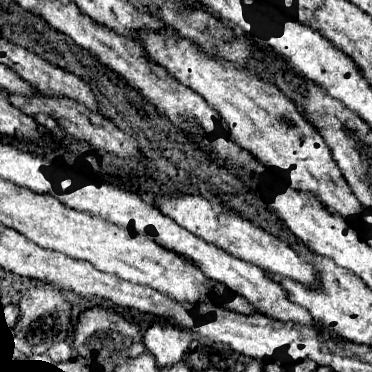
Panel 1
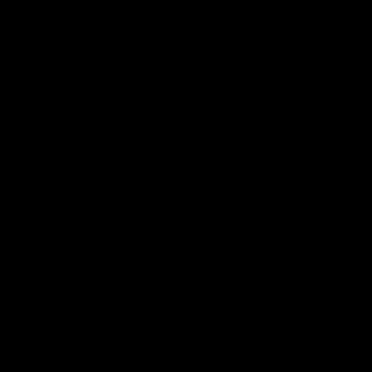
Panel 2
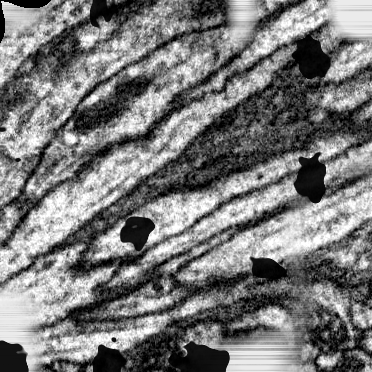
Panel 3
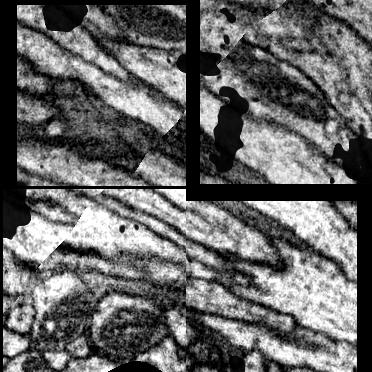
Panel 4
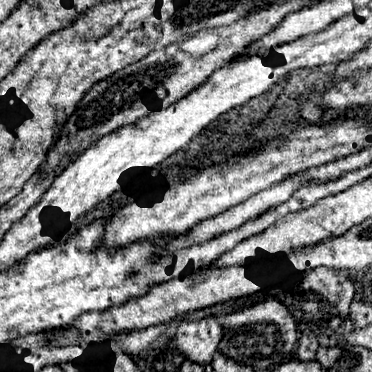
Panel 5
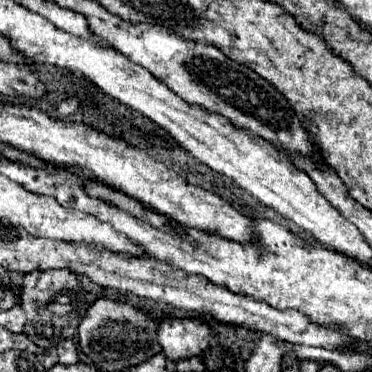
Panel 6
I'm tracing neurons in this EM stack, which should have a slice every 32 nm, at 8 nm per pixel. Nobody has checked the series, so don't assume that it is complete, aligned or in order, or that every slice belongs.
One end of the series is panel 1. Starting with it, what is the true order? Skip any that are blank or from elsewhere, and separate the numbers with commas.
1, 3, 4, 5, 6

